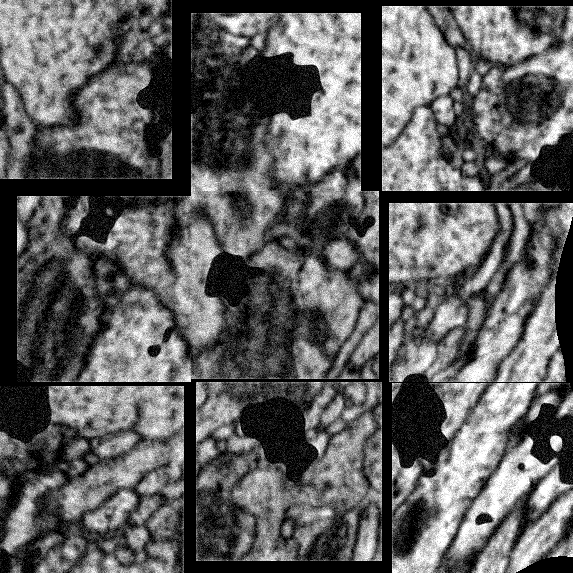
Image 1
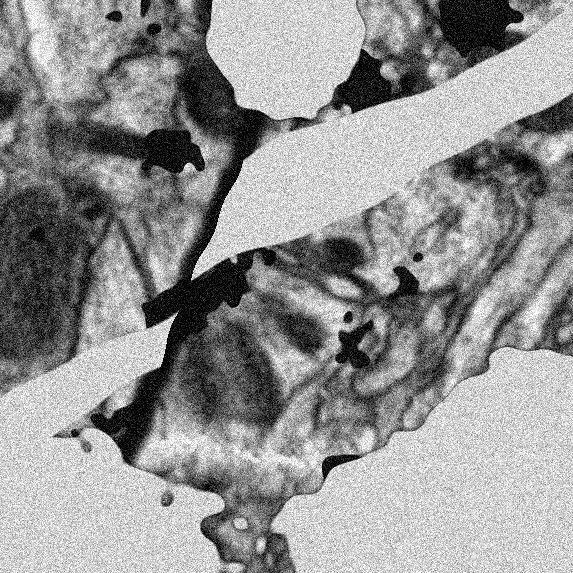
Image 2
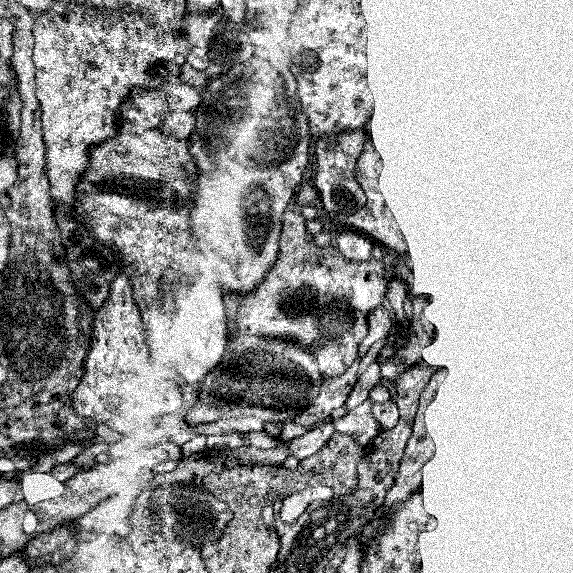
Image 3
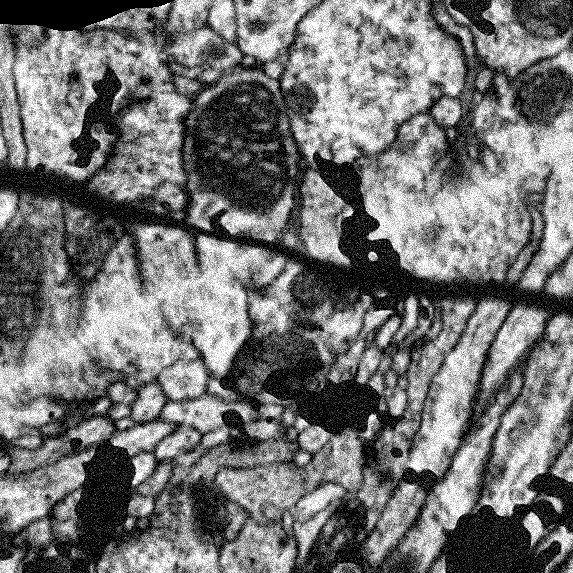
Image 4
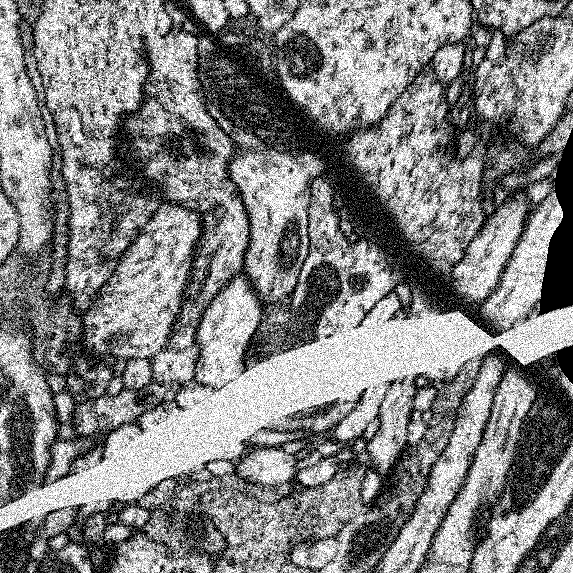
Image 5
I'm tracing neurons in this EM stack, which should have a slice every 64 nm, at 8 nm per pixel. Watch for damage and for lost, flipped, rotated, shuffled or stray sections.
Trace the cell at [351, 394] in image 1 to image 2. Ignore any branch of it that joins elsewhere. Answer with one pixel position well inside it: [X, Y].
[344, 408]

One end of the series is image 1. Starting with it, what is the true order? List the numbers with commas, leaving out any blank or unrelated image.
1, 2, 3, 4, 5

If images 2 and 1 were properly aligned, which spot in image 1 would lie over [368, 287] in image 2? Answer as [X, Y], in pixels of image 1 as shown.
[364, 252]

